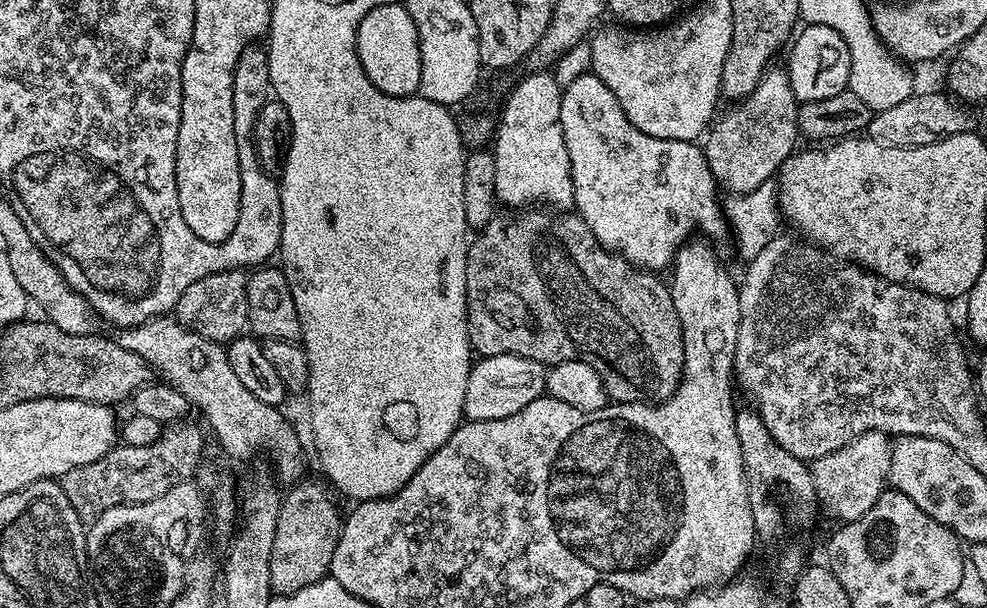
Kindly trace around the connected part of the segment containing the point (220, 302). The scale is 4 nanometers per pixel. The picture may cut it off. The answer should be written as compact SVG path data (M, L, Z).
M240 270L198 278L198 282L194 282L194 286L186 286L182 298L178 298L174 309L175 319L194 334L202 334L202 338L217 342L235 340L248 328L247 285L248 276Z

